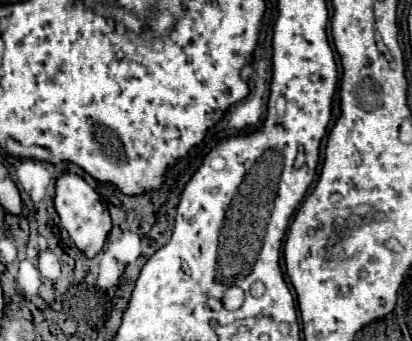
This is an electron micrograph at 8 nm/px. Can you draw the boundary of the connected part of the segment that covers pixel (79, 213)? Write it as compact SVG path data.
M62 174L56 180L54 204L56 204L56 212L60 216L64 230L70 234L70 240L78 246L78 250L82 250L82 254L86 258L94 258L102 250L102 246L106 244L108 234L112 230L112 218L110 218L106 204L102 202L102 198L80 176Z

